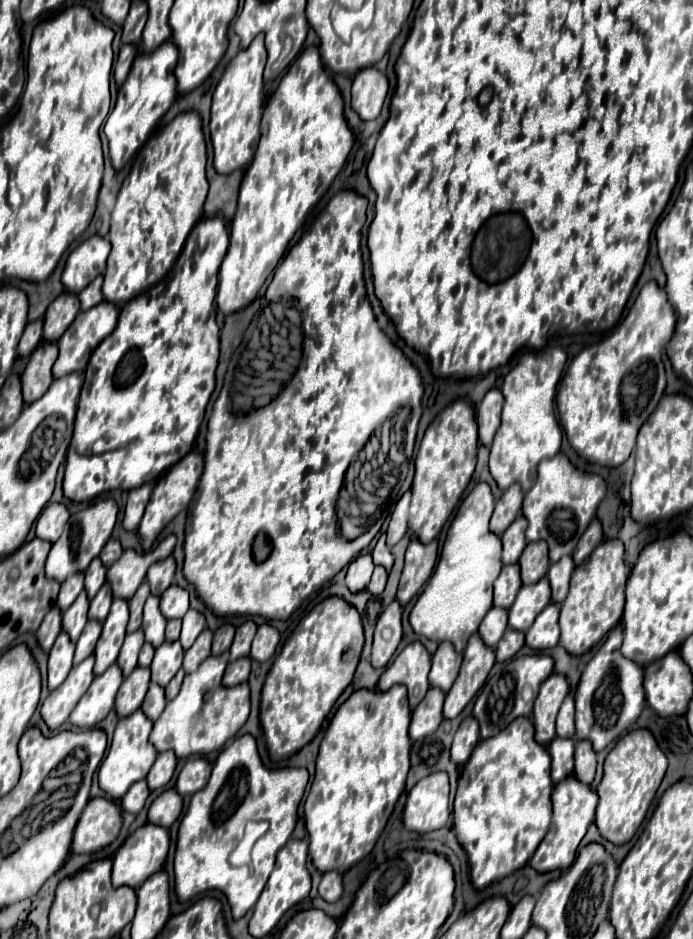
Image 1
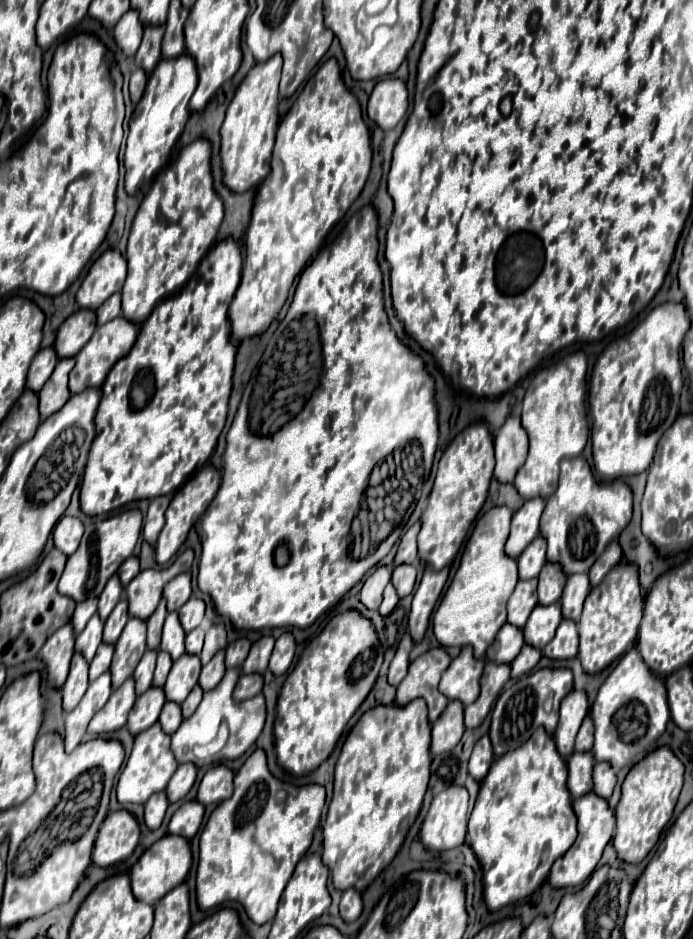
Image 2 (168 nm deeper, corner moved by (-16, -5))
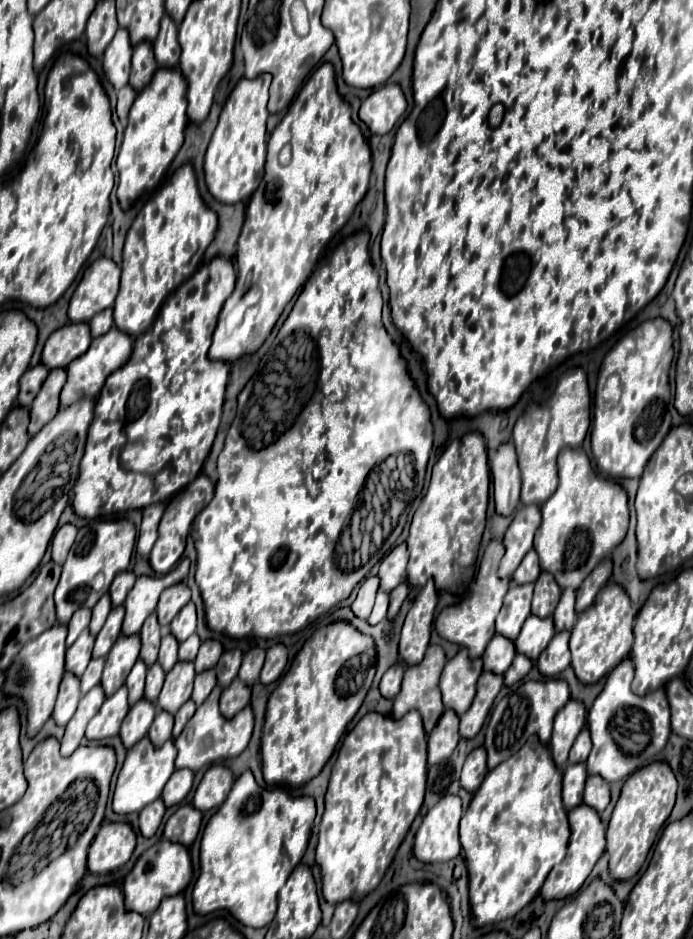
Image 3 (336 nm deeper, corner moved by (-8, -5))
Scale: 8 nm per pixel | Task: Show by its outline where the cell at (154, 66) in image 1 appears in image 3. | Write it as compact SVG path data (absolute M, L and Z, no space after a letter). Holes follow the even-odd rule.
M160 67L156 71L156 77L152 77L148 87L144 87L132 103L128 125L124 131L124 141L116 159L116 167L120 171L118 201L122 209L128 209L140 197L140 193L154 191L160 185L164 171L172 163L180 145L184 143L184 129L188 125L184 101L186 89L188 85L184 77L180 77L178 67Z

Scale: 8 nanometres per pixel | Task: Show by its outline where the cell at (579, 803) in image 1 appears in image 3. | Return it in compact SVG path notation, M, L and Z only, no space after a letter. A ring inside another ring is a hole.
M582 803L576 809L568 811L568 819L570 819L570 829L572 829L570 843L568 843L568 853L566 853L564 861L558 863L548 873L548 877L546 877L546 881L540 889L540 895L544 899L562 899L566 895L576 893L582 887L582 883L586 881L586 877L590 875L592 867L596 865L596 861L600 859L600 855L604 853L604 847L606 847L606 825L602 823L596 809Z

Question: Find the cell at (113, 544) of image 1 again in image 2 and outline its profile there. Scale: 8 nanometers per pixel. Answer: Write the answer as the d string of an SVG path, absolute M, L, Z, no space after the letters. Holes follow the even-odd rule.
M130 557L128 561L124 561L124 565L120 565L120 569L118 569L118 577L120 577L122 587L126 587L138 573L140 573L140 567L138 567L136 557Z

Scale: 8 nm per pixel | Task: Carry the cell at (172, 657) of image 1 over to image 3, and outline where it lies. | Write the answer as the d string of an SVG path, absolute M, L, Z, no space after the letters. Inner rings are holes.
M178 661L172 667L172 671L166 673L164 687L162 687L160 697L156 701L158 707L174 715L182 707L182 703L186 703L190 699L194 675L196 675L196 671L194 671L194 665L192 663Z

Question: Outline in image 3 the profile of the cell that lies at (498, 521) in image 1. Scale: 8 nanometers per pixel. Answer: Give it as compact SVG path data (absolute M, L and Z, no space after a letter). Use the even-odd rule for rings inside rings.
M522 505L504 533L506 553L500 561L500 577L512 577L514 569L520 565L522 557L532 549L534 533L540 525L540 507L538 505Z

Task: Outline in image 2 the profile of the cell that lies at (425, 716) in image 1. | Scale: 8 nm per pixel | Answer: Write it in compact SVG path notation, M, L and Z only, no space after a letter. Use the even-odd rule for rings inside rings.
M450 701L440 721L432 723L432 755L446 753L454 749L464 733L464 705L460 701Z

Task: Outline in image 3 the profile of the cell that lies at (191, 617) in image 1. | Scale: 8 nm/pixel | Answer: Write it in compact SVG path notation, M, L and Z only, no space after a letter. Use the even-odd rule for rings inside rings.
M206 639L206 641L202 641L200 651L198 651L196 659L194 659L196 673L200 673L200 671L204 671L204 669L214 667L214 665L218 663L218 659L220 659L222 651L224 651L224 649L222 649L220 641L214 641L214 639Z

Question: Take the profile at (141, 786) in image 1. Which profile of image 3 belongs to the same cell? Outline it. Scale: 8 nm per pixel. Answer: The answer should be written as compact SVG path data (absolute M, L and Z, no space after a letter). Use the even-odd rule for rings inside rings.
M162 799L160 801L152 801L152 805L146 805L142 811L140 811L140 831L144 837L152 837L160 823L162 823L162 817L164 817L164 803Z

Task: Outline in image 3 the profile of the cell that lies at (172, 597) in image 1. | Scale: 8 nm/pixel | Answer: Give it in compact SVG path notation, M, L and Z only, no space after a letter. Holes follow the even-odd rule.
M190 601L188 605L184 605L184 609L180 609L180 613L170 623L170 633L178 641L186 641L194 631L196 631L196 605Z

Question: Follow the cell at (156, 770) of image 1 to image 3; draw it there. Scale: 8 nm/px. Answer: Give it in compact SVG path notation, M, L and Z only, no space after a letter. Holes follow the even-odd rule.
M176 769L162 793L162 801L166 803L166 807L178 805L192 789L192 781L194 781L194 773L190 769Z

